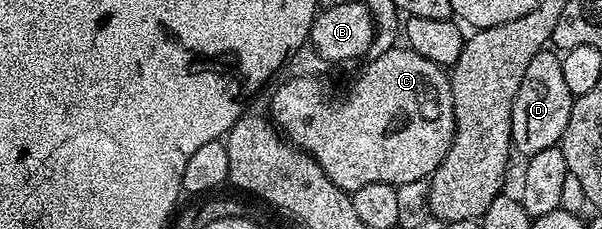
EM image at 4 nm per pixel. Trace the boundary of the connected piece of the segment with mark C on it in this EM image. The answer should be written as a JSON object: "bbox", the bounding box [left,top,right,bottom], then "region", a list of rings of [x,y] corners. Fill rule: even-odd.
{"bbox":[269,46,454,193],"region":[[[395,46],[373,57],[369,61],[371,63],[359,74],[354,80],[354,85],[350,88],[350,93],[343,98],[342,104],[338,100],[334,100],[330,96],[330,92],[321,84],[322,80],[317,76],[296,77],[290,76],[286,81],[275,90],[270,96],[270,112],[269,119],[275,128],[294,145],[295,148],[302,149],[322,167],[322,173],[332,182],[336,182],[336,186],[340,186],[344,191],[353,193],[360,190],[360,186],[368,186],[369,184],[393,184],[395,186],[403,186],[402,184],[414,184],[417,180],[425,181],[440,166],[440,162],[444,162],[444,158],[448,154],[448,150],[454,141],[454,107],[452,106],[452,90],[450,89],[450,77],[447,69],[436,62],[428,62],[428,58],[420,58],[420,54],[416,54],[410,48],[405,46]]]}

